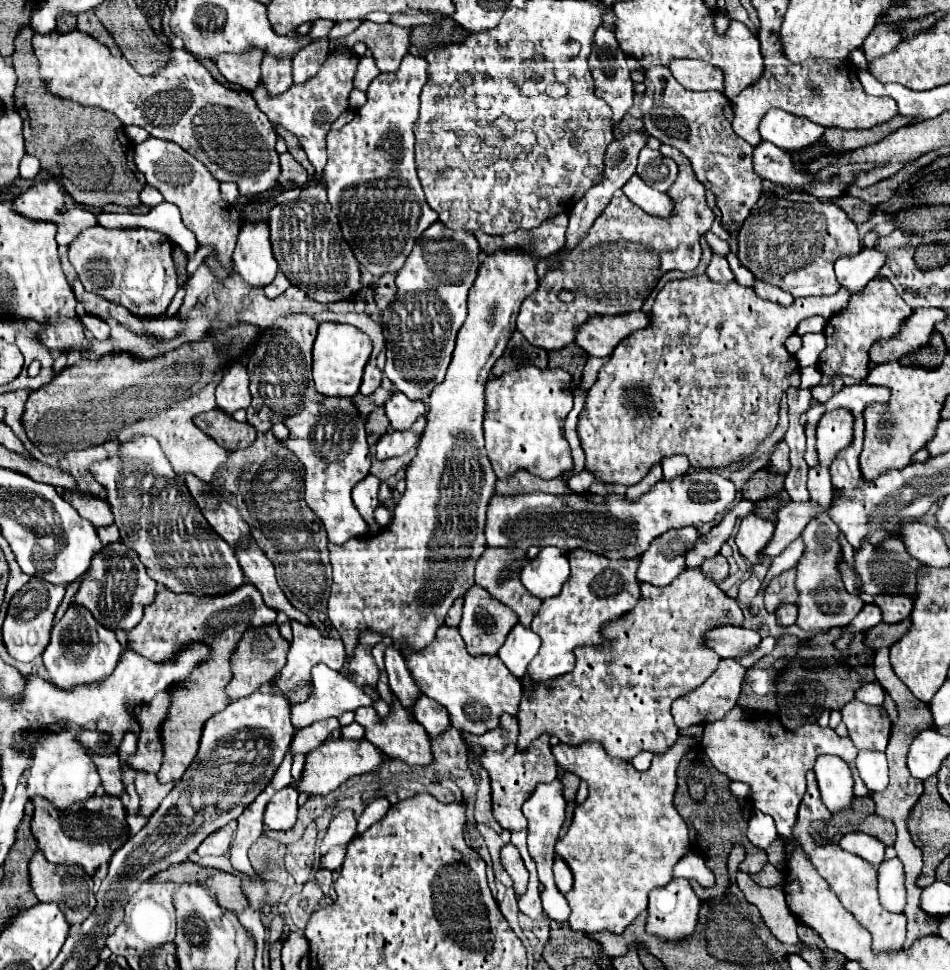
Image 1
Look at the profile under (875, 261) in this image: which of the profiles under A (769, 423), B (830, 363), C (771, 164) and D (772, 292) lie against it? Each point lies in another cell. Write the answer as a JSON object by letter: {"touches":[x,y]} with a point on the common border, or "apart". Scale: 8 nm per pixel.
{"A":{"touches":[846,290]},"B":{"touches":[865,286]},"C":"apart","D":"apart"}

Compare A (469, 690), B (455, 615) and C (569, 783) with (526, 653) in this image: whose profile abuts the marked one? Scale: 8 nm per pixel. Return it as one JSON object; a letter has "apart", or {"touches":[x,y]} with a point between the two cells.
{"A":{"touches":[507,668]},"B":"apart","C":"apart"}

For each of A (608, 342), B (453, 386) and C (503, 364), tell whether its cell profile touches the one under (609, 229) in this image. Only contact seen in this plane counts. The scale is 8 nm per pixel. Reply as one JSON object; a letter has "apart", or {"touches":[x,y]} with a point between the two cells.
{"A":{"touches":[598,314]},"B":{"touches":[522,303]},"C":{"touches":[529,342]}}

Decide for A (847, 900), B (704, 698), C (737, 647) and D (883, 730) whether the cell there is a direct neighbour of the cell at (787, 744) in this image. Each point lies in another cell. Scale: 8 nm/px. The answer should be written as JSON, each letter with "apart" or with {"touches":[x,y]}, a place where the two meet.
{"A":{"touches":[799,802]},"B":{"touches":[722,717]},"C":"apart","D":{"touches":[853,743]}}

